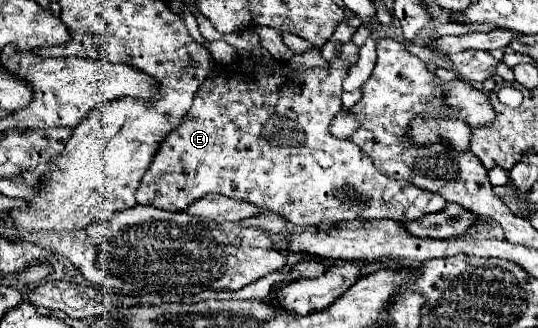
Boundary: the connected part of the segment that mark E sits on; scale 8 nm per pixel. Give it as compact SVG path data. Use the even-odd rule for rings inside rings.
M347 42L347 44L343 46L339 58L331 62L331 68L329 68L329 70L313 68L313 70L309 70L309 72L295 74L293 70L285 68L285 64L275 62L273 68L265 68L265 66L257 64L255 60L249 60L249 62L239 62L239 60L235 60L235 62L231 62L231 64L227 64L227 66L215 66L215 74L209 76L209 78L201 84L201 88L199 88L199 92L197 92L197 96L195 96L195 102L193 102L191 110L187 112L187 120L183 120L183 122L161 142L161 146L159 146L159 150L157 150L157 154L155 154L155 160L151 162L147 174L145 174L143 180L141 180L141 186L137 188L137 194L135 194L135 196L137 196L137 202L139 202L139 204L149 204L149 206L155 206L155 208L167 210L167 212L181 212L181 210L185 210L191 202L199 200L201 196L205 196L205 194L209 194L209 192L217 192L217 194L223 194L223 196L229 196L229 198L235 198L235 200L251 202L251 204L259 206L259 210L261 210L263 214L275 212L275 214L283 216L283 220L287 220L287 222L291 222L291 224L295 224L295 226L299 226L299 228L319 226L321 222L353 222L353 220L357 220L357 222L367 222L367 220L383 220L383 218L389 218L389 220L395 220L395 222L399 222L399 218L403 218L405 222L411 222L411 220L417 220L417 218L421 218L421 216L425 216L425 214L443 210L443 206L445 206L447 202L445 202L441 196L437 196L437 194L433 194L433 192L427 192L427 190L421 190L421 188L413 186L411 182L393 180L393 178L381 174L381 172L373 166L371 158L359 150L359 146L355 146L355 144L349 142L349 140L339 140L339 138L335 138L335 136L329 132L333 118L343 110L343 104L341 104L341 92L343 92L343 88L341 88L341 84L343 84L343 80L345 80L345 76L347 76L349 66L355 64L357 58L359 58L359 48L357 48L353 42Z

